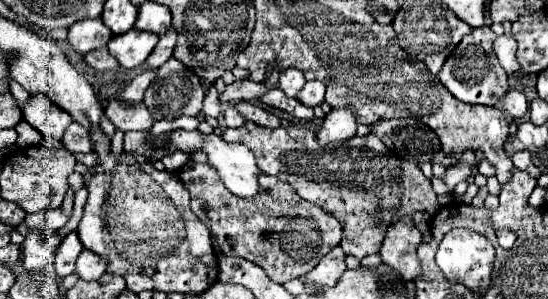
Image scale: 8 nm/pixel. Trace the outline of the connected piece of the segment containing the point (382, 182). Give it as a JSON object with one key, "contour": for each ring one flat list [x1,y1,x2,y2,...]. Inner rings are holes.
{"contour":[[245,122,239,128,225,128,223,140,245,144,255,154,261,172,291,184,303,200,331,212,343,226,341,248,359,260,379,252,387,228,401,216,439,210,437,194,421,168,389,152,373,134,355,136,343,144,319,144,315,130,299,124,273,130]]}

